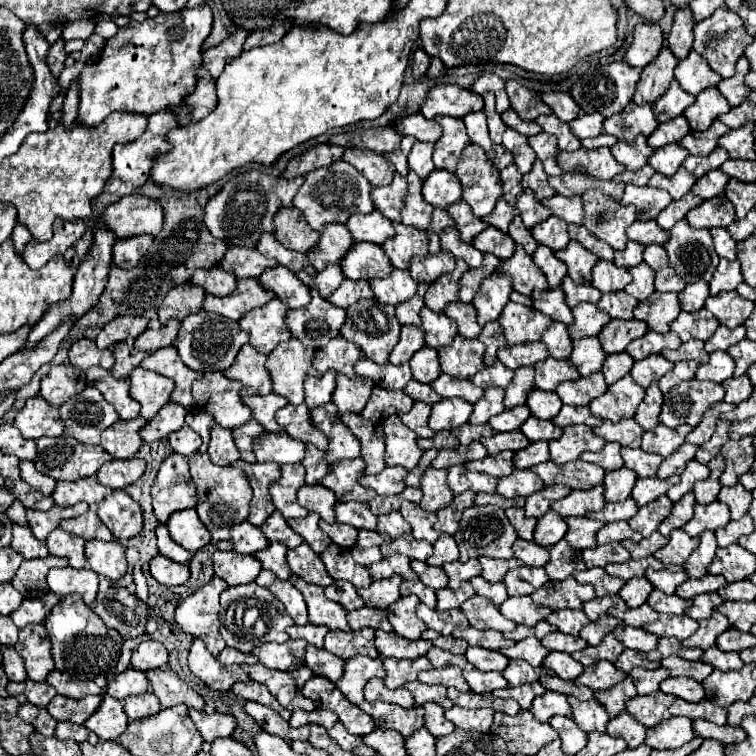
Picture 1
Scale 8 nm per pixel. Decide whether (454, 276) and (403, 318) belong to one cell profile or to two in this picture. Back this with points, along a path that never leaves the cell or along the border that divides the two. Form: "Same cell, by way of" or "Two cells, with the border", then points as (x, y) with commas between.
Two cells, with the border (425, 305), (425, 293), (427, 292), (429, 285)

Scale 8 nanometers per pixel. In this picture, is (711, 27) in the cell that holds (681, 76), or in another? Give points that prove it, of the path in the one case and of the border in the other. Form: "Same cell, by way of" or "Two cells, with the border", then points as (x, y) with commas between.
Two cells, with the border (693, 49), (699, 55), (702, 55), (703, 59), (706, 59), (707, 63), (712, 67), (712, 70), (718, 72), (723, 79)

